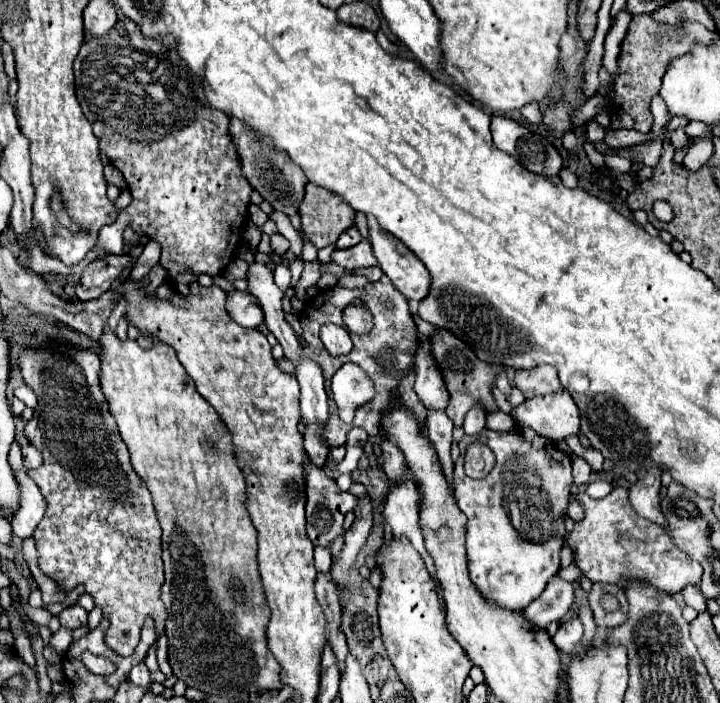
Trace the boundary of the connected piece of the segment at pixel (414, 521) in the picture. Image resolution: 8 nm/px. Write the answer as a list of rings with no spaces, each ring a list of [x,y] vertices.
[[[402,480],[394,484],[392,490],[384,498],[384,520],[392,528],[392,534],[408,536],[412,546],[422,556],[428,572],[434,576],[434,562],[424,548],[424,536],[420,532],[420,508],[418,508],[418,492],[412,480]]]

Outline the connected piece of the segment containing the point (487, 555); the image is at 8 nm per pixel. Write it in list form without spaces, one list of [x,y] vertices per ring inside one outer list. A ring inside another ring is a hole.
[[[484,428],[476,436],[464,436],[460,442],[460,458],[454,464],[454,494],[460,510],[468,516],[466,524],[466,550],[468,550],[468,570],[470,580],[480,588],[484,598],[496,602],[508,610],[522,610],[544,590],[546,582],[560,568],[560,548],[564,544],[564,520],[566,506],[570,502],[572,468],[570,456],[558,450],[552,440],[544,440],[530,428],[520,428],[514,432],[494,432]],[[470,440],[480,440],[492,448],[496,454],[496,466],[482,478],[466,478],[464,474],[464,452]]]

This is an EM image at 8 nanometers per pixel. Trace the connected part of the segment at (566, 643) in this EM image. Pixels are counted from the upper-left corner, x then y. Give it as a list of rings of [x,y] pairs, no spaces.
[[[568,618],[568,620],[564,620],[564,622],[560,624],[560,628],[558,628],[558,632],[552,636],[552,640],[554,640],[554,644],[556,644],[560,650],[564,650],[564,652],[568,652],[568,654],[574,654],[574,652],[578,650],[578,644],[580,644],[582,634],[584,634],[582,622],[580,622],[578,618]]]

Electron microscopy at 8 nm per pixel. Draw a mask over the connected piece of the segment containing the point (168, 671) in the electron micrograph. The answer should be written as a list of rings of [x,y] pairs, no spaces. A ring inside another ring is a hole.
[[[158,636],[158,640],[156,640],[156,658],[158,658],[160,670],[170,678],[172,676],[172,668],[168,664],[168,638],[166,636]]]

